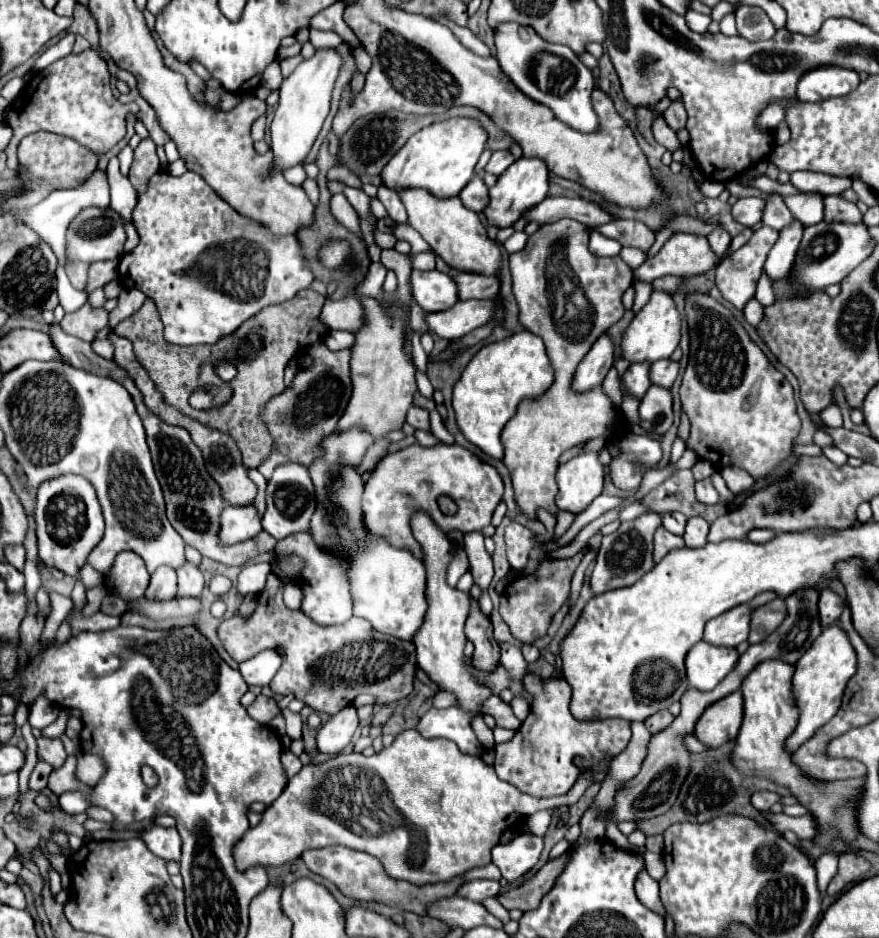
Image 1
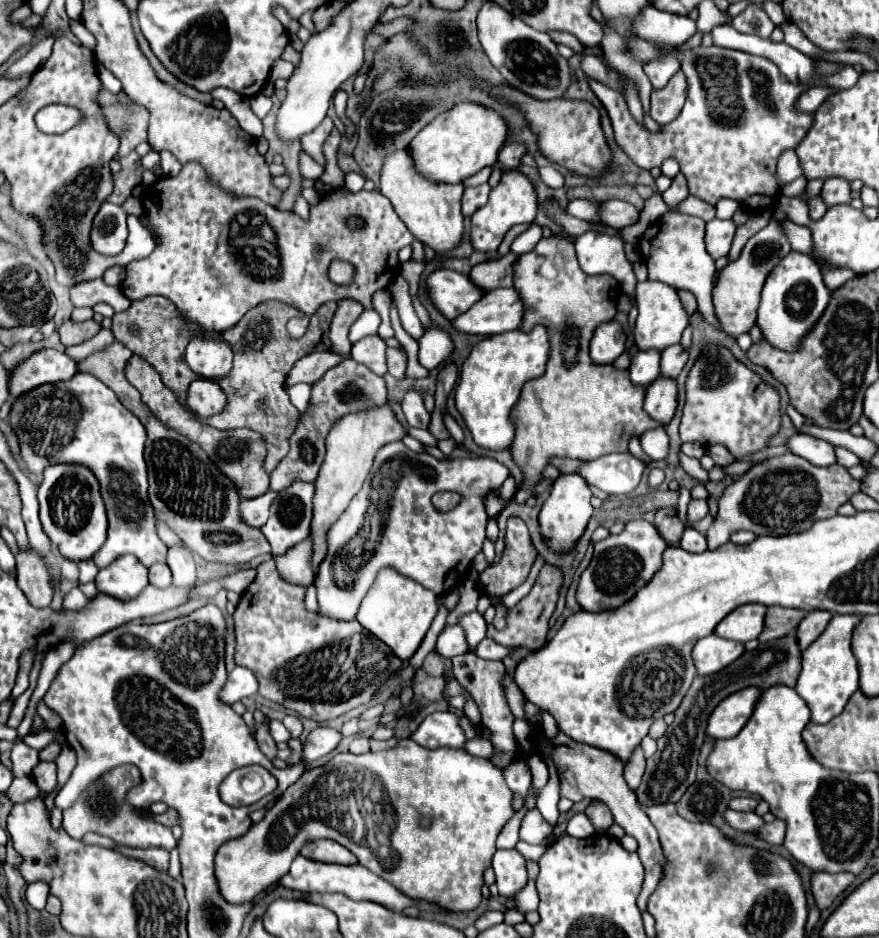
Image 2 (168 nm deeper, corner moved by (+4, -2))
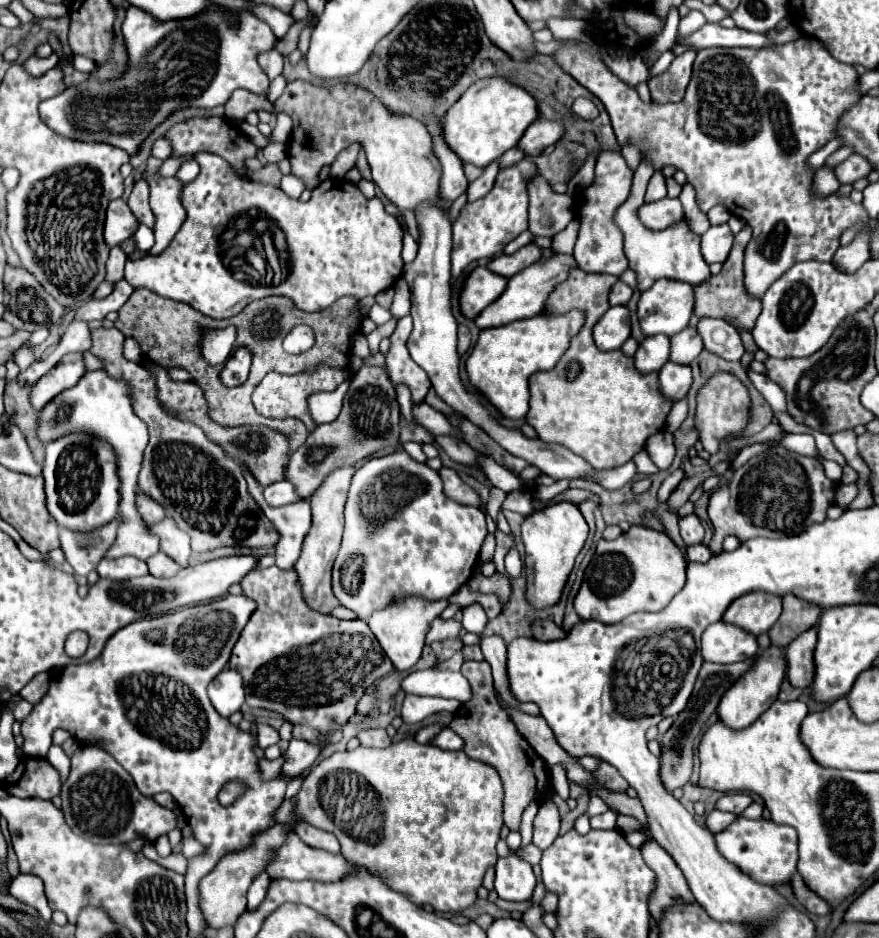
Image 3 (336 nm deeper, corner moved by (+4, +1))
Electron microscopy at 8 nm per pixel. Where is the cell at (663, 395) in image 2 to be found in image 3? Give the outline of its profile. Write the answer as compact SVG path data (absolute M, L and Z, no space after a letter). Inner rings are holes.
M668 361L660 369L660 391L664 393L664 397L678 401L686 397L690 385L692 385L690 365L678 365L678 363Z

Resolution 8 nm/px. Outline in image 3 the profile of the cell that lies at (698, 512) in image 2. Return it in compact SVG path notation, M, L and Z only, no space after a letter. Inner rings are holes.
M694 513L680 519L680 535L684 545L698 545L704 541L704 527L700 525L700 519Z

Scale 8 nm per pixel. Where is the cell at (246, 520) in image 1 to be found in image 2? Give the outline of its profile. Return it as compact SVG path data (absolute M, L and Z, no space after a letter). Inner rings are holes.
M266 492L258 498L242 500L240 502L240 520L248 528L262 528L268 520L268 508L270 508L270 502L274 500L274 496L276 496L276 492Z

